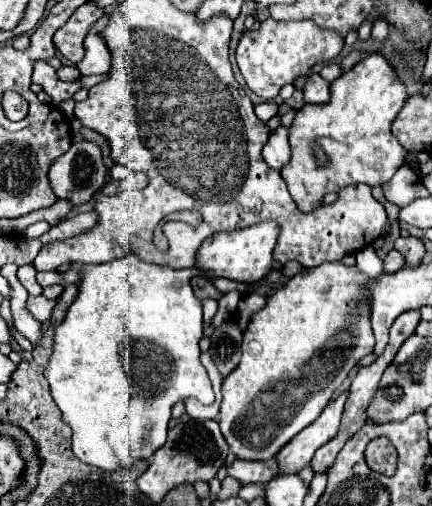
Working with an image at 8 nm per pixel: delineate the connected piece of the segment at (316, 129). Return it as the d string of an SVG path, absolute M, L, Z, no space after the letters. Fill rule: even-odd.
M376 51L358 61L350 71L332 81L330 93L332 97L324 105L304 105L290 127L292 159L280 175L302 211L318 207L324 193L336 193L340 187L352 183L366 183L370 187L382 185L382 181L388 181L396 173L398 165L402 165L402 157L406 155L404 147L390 133L390 125L402 111L408 91L386 55ZM310 141L318 141L322 145L330 159L326 167L316 163ZM376 149L382 149L386 157L374 157Z

